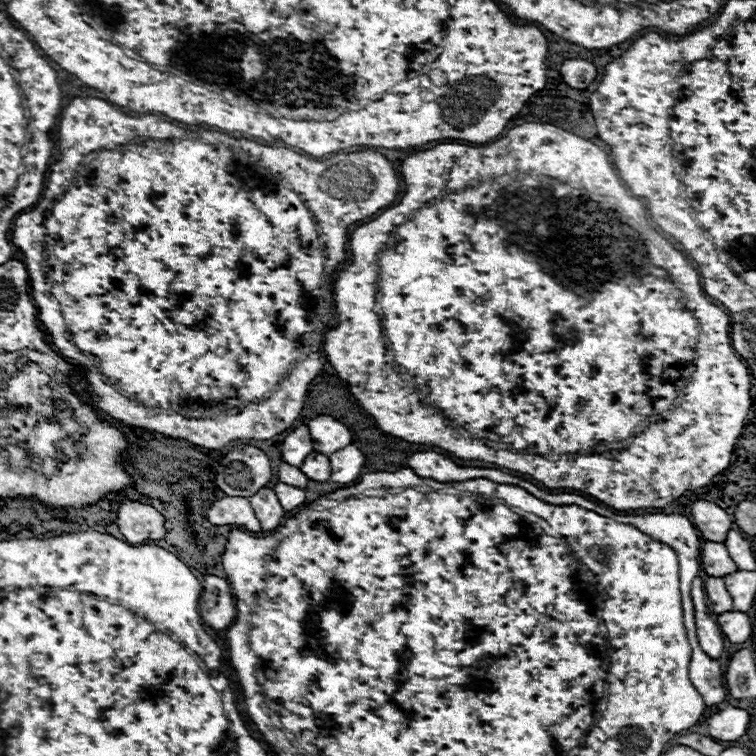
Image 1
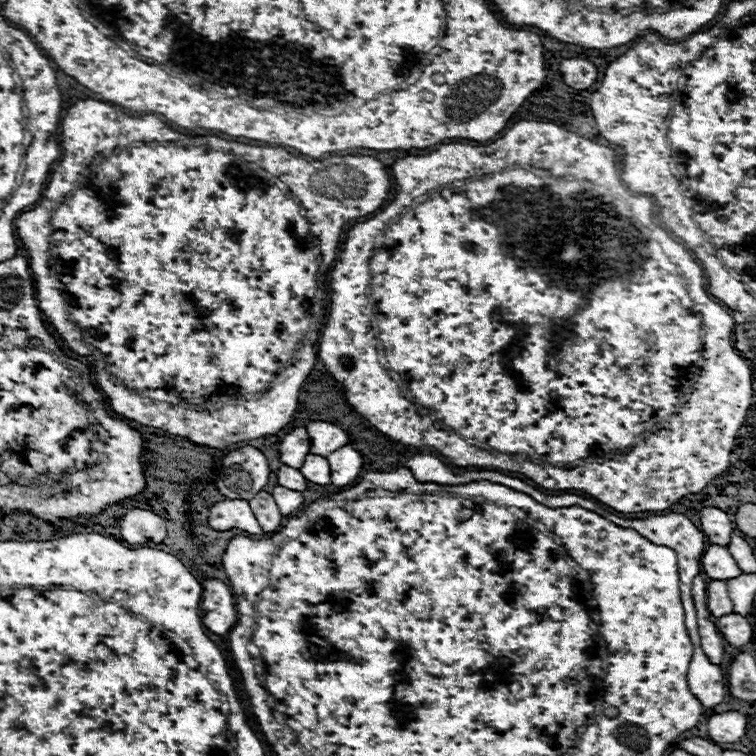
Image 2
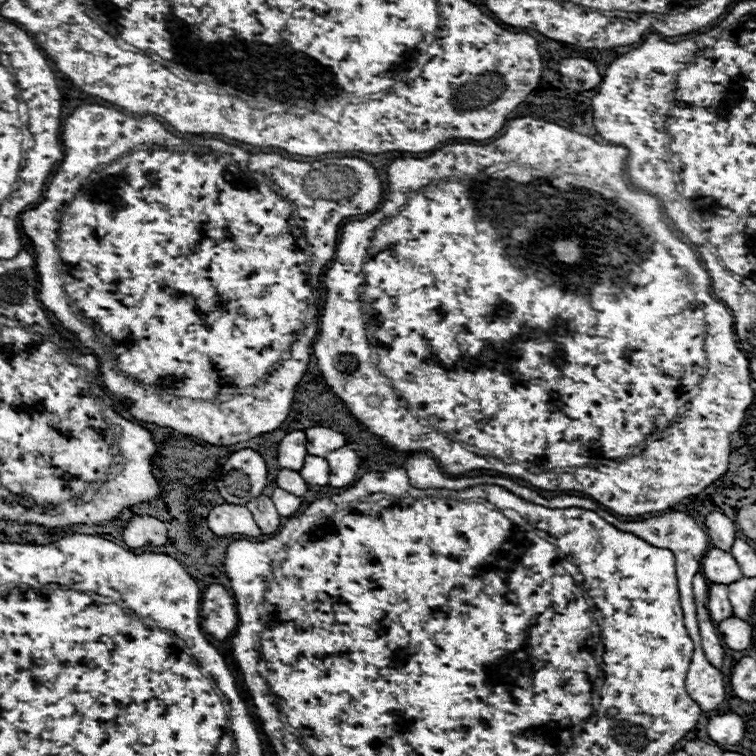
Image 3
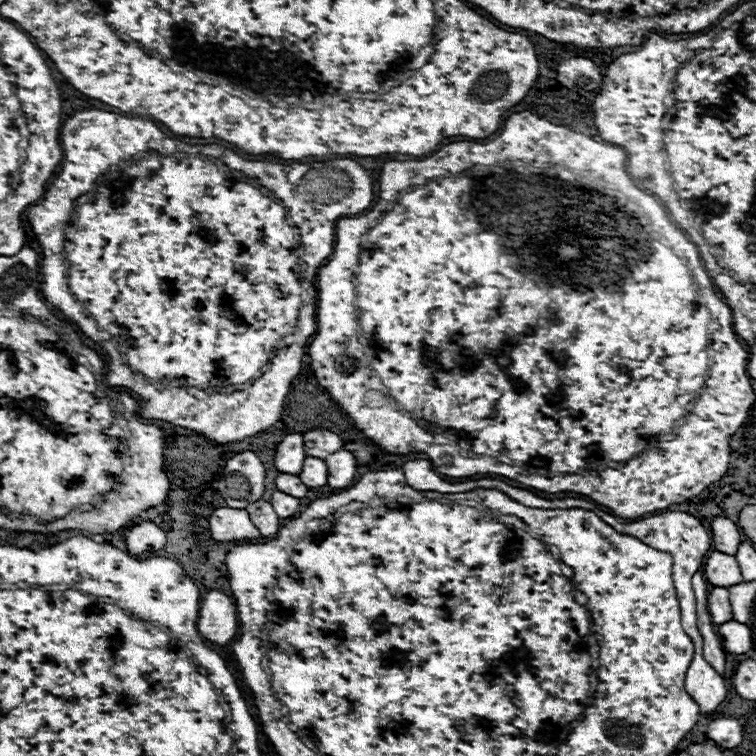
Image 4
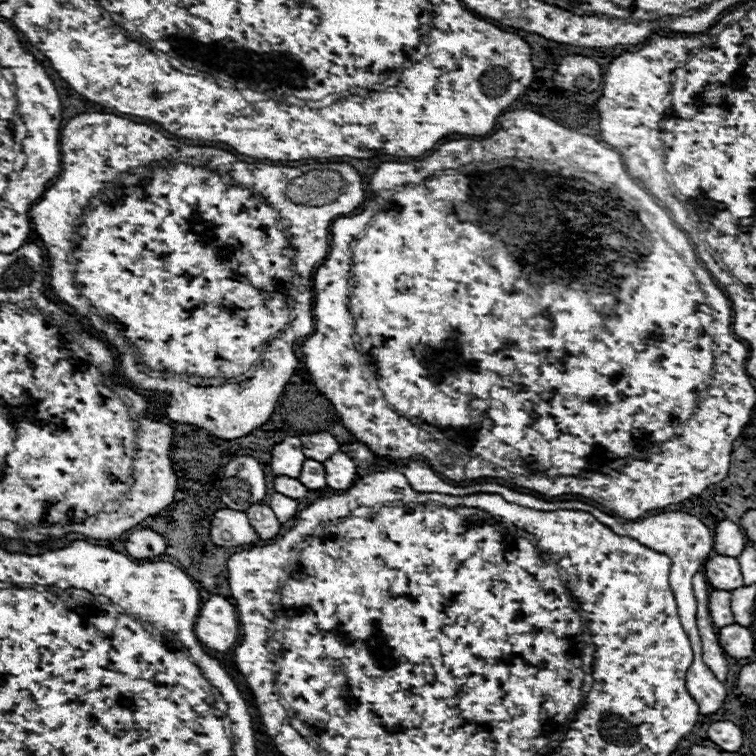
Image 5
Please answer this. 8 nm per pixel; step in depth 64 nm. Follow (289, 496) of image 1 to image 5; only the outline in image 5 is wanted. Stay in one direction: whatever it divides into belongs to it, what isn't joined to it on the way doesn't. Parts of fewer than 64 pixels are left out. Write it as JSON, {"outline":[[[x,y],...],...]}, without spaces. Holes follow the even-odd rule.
{"outline":[[[274,492],[270,496],[270,508],[274,510],[276,518],[284,524],[284,522],[288,522],[288,520],[292,520],[296,516],[296,512],[298,512],[298,500]]]}

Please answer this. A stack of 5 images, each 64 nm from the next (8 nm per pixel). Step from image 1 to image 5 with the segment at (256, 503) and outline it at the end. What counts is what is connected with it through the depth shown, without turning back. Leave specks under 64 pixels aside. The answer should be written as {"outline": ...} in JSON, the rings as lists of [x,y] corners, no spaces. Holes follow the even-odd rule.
{"outline":[[[254,504],[246,510],[246,514],[262,540],[272,540],[278,536],[280,522],[268,504]]]}

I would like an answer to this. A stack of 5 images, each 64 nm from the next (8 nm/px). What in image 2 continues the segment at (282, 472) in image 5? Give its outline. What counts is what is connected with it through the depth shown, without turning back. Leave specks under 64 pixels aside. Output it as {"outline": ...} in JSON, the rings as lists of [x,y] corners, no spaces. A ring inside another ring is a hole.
{"outline":[[[304,426],[294,428],[280,442],[280,462],[292,468],[302,468],[306,454],[310,452],[310,436]]]}

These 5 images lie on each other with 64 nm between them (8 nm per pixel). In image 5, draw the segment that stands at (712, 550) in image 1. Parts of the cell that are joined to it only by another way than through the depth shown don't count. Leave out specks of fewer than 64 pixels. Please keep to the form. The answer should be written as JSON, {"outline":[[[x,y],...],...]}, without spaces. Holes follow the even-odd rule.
{"outline":[[[716,554],[710,558],[704,566],[704,576],[716,590],[734,590],[744,584],[740,564],[732,556]]]}

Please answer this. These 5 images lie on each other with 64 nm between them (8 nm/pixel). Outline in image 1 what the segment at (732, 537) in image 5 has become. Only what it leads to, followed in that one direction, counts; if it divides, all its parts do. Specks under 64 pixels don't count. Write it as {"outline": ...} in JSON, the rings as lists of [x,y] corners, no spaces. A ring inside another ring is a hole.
{"outline":[[[696,500],[692,504],[692,518],[704,540],[724,542],[728,530],[732,528],[732,518],[718,504],[708,500]]]}

